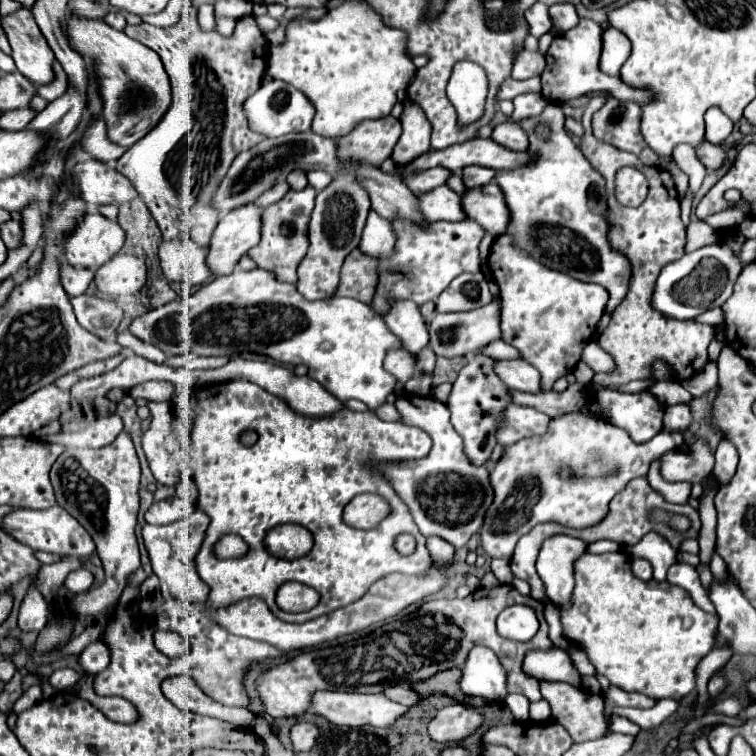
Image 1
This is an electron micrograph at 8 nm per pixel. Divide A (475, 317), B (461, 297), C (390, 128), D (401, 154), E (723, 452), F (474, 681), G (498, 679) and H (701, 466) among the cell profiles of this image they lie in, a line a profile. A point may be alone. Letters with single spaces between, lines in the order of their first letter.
A
B
C
D
E
F G
H

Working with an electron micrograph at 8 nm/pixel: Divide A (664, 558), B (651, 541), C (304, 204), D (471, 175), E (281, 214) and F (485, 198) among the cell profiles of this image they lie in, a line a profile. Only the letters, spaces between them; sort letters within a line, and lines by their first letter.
A B
C E
D
F

